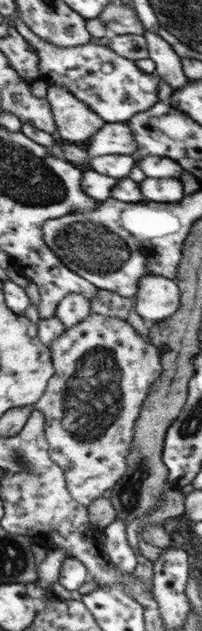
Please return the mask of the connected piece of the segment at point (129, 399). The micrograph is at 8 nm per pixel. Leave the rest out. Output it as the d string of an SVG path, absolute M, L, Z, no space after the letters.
M90 313L77 325L69 327L53 340L50 356L55 368L44 394L34 405L44 413L45 435L51 459L62 467L66 488L71 497L82 505L91 505L104 491L127 472L127 456L134 438L134 429L149 387L161 375L162 365L158 347L145 341L127 320Z

